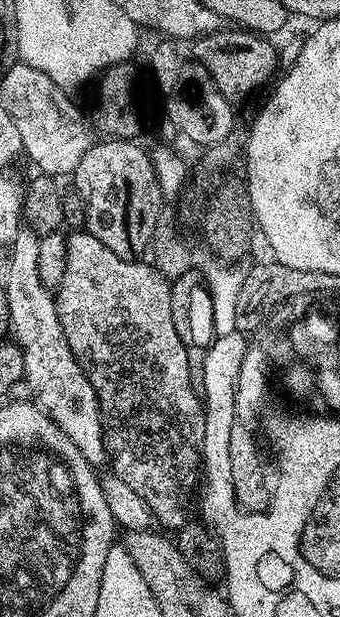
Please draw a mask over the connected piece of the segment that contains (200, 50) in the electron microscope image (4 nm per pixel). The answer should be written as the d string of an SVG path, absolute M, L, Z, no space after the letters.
M220 30L208 36L201 36L190 45L190 48L195 55L192 57L203 64L205 70L209 70L221 95L226 100L238 102L245 99L250 92L257 91L271 75L276 75L275 60L271 57L271 44L267 41L270 39L246 30L229 31L233 32Z

